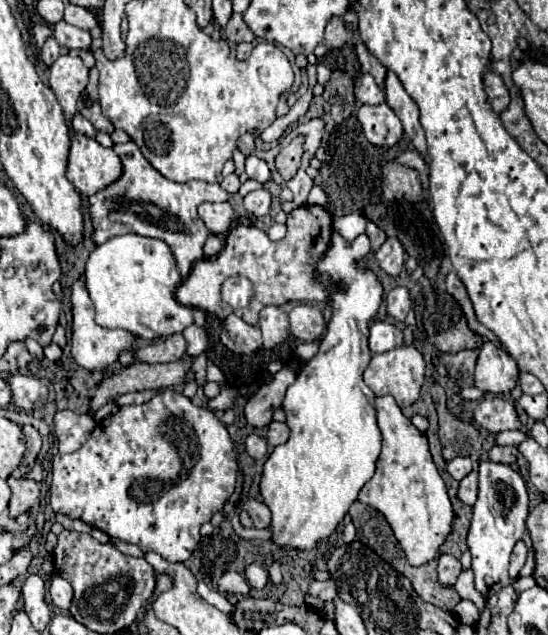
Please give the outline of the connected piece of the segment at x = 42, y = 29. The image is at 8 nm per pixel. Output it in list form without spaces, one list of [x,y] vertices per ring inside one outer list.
[[[35,24],[35,26],[33,26],[33,38],[35,38],[35,44],[37,44],[39,48],[43,46],[43,42],[45,42],[51,34],[53,34],[53,30],[51,30],[49,24]]]

